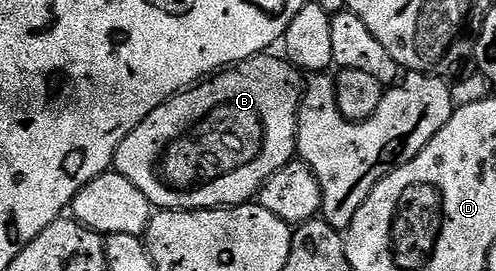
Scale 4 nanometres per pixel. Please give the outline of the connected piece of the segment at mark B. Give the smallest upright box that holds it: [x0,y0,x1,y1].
[113,55,303,210]

